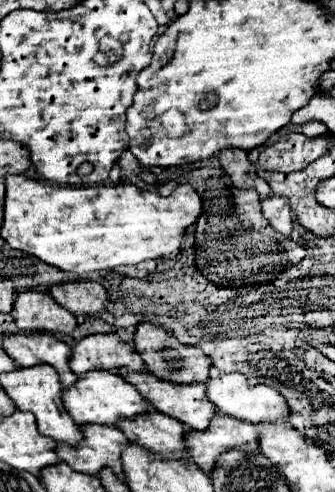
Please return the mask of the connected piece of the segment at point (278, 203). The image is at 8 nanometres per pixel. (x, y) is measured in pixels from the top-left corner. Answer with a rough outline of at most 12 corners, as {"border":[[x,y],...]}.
{"border":[[286,197],[262,199],[262,213],[282,235],[292,231],[292,209]]}

